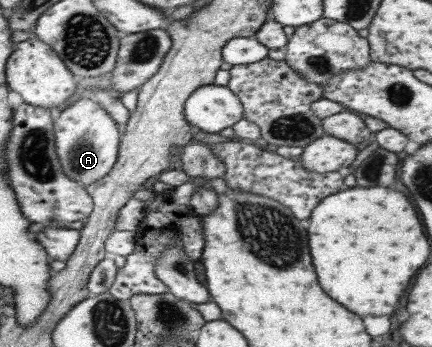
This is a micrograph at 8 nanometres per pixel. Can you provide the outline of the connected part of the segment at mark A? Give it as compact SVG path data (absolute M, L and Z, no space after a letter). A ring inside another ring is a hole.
M81 98L69 104L56 122L56 145L64 172L81 185L89 186L103 180L117 164L122 134L119 125L108 110L94 98Z

